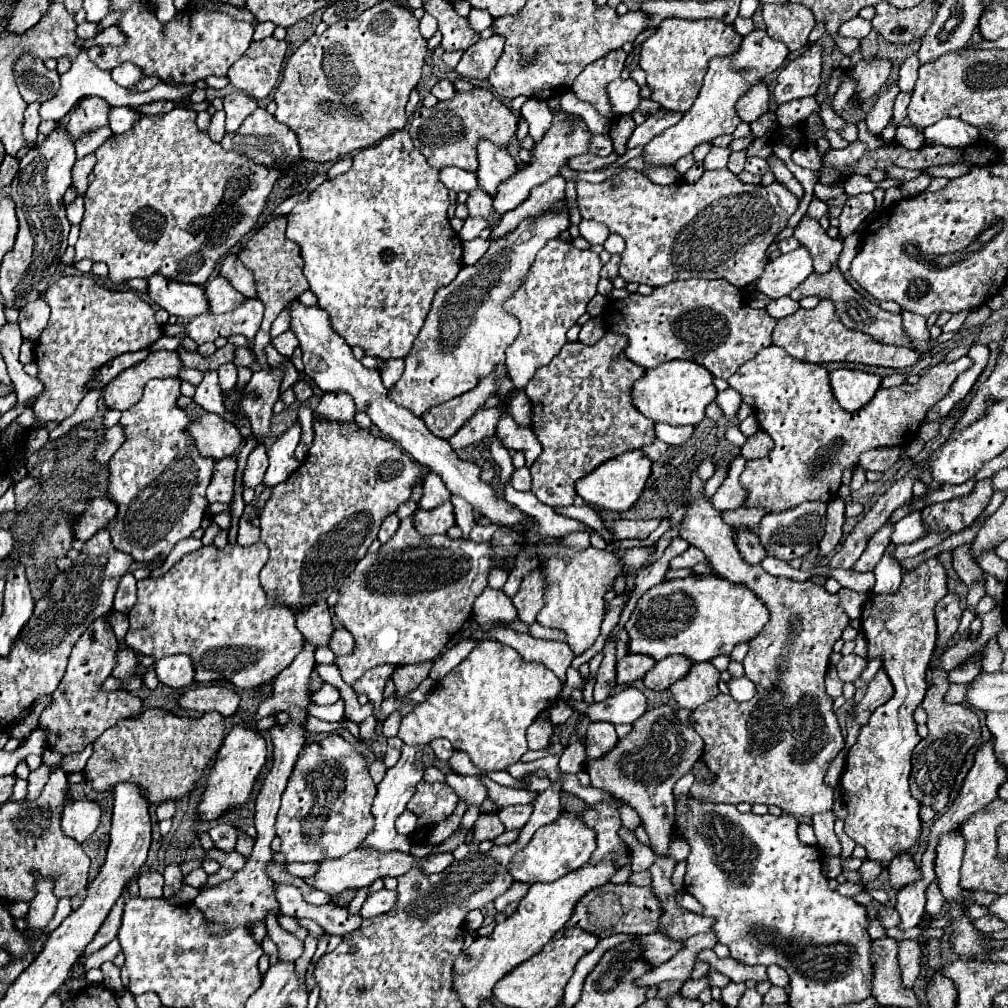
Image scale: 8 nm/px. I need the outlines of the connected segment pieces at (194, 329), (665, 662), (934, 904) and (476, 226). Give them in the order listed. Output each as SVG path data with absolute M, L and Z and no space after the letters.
M246 299L238 309L222 315L200 315L192 319L190 323L174 323L164 325L166 335L188 335L198 345L206 341L216 341L218 337L232 337L232 335L244 335L250 341L254 341L256 331L262 323L262 311L264 305L258 299Z
M670 655L670 657L658 661L644 675L644 685L648 689L654 689L654 691L666 691L672 683L676 683L678 679L682 679L682 675L686 675L692 665L694 665L694 661L690 661L688 657Z
M936 881L928 887L928 891L926 891L926 899L928 899L928 901L926 901L926 913L928 913L930 917L938 915L938 913L942 911L942 907L944 907L944 897L942 897L942 893L940 893Z
M472 217L472 219L466 219L464 227L458 233L458 237L462 239L462 242L470 241L477 238L480 231L488 227L488 221L484 217Z

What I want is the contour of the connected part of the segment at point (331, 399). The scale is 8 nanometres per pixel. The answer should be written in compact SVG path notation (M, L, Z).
M342 391L326 393L320 405L314 409L314 417L322 417L322 421L354 421L354 415L354 401Z

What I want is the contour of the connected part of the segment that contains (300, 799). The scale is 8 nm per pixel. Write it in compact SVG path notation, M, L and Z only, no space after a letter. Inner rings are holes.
M332 733L310 747L300 751L300 759L288 779L288 787L282 795L282 805L276 819L276 835L282 839L282 853L288 863L320 863L324 859L342 857L362 845L366 833L374 829L372 801L376 795L376 785L368 775L366 759L348 743L342 735Z

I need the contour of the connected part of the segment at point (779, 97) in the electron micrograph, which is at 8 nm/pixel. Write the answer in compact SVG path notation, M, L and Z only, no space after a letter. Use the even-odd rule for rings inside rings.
M812 43L812 47L802 57L790 61L780 71L776 79L774 99L778 105L782 105L792 99L816 95L820 81L820 47Z

